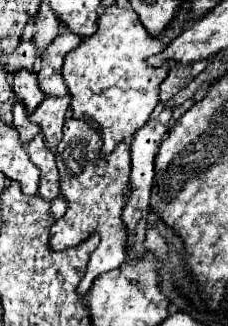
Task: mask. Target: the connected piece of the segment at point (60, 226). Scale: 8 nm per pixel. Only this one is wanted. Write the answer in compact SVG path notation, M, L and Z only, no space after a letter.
M67 119L63 127L63 139L57 145L57 167L59 167L59 189L67 201L67 213L53 223L49 247L51 251L63 251L89 239L93 233L99 235L99 247L91 253L85 279L77 291L85 297L101 273L117 269L127 259L127 231L121 221L121 209L129 199L129 173L131 173L131 151L125 143L119 143L109 157L101 157L99 133L81 119Z

